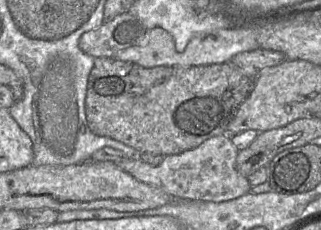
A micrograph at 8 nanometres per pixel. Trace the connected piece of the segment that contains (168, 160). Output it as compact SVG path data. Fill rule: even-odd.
M227 134L207 139L198 147L175 155L167 155L161 164L152 166L140 158L124 156L116 165L137 180L156 187L173 200L202 200L214 203L230 201L250 192L246 177L236 168L238 150Z

